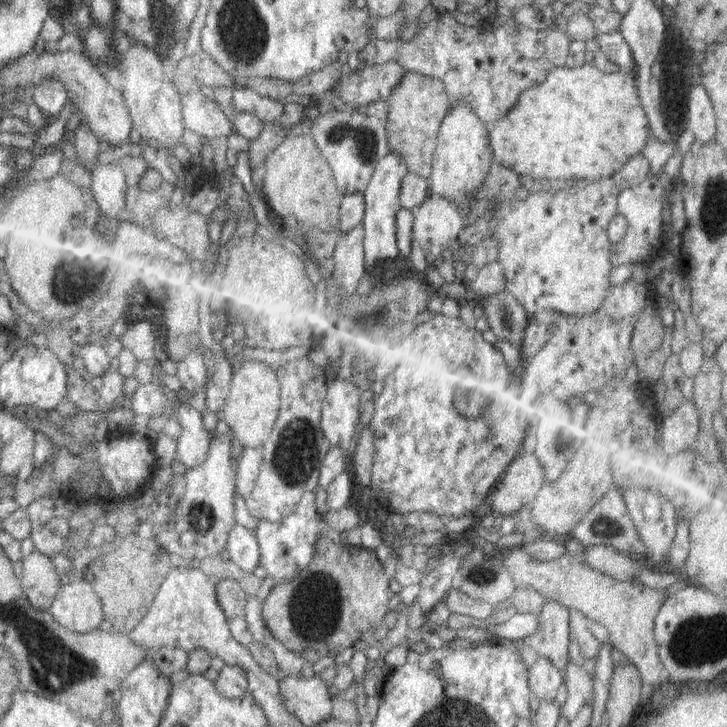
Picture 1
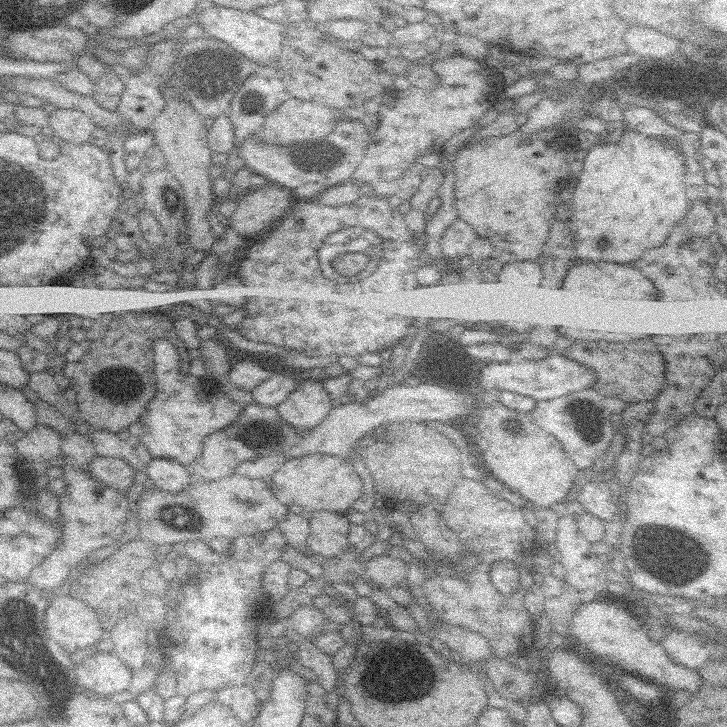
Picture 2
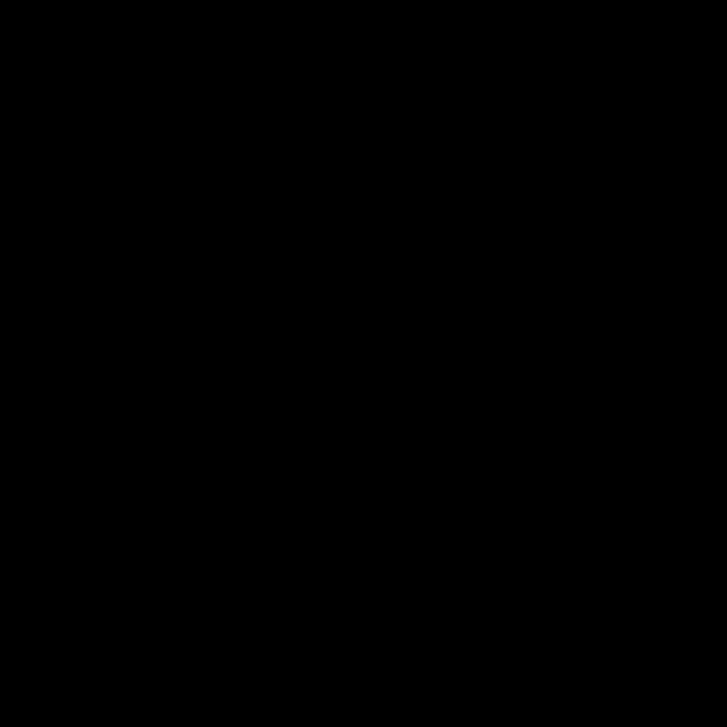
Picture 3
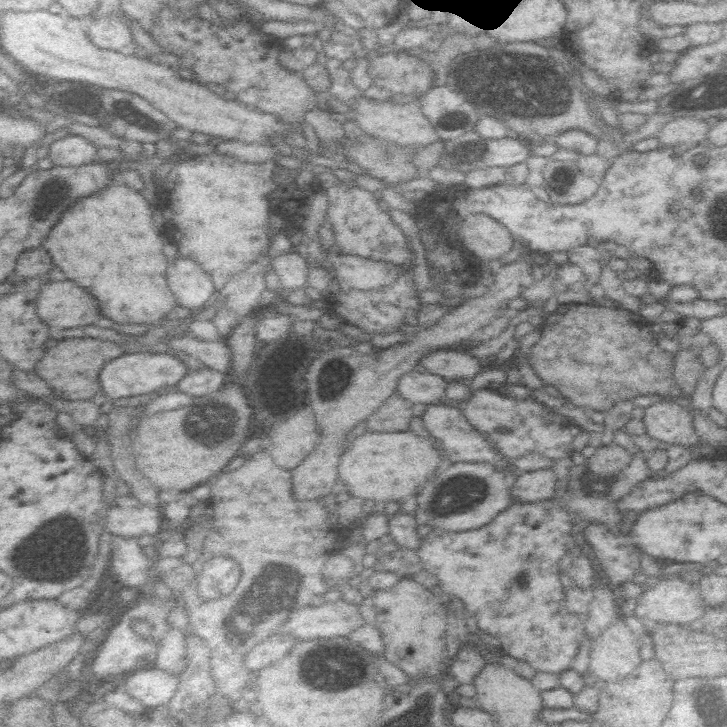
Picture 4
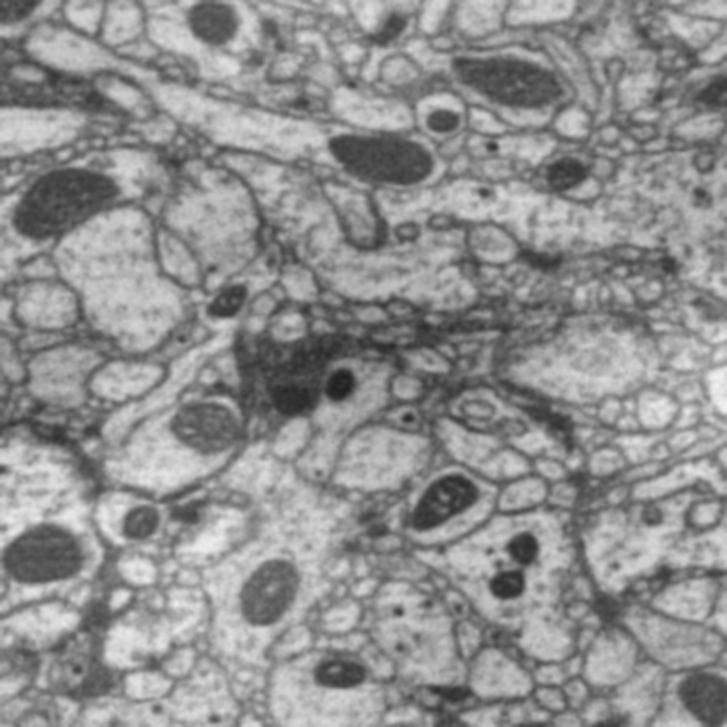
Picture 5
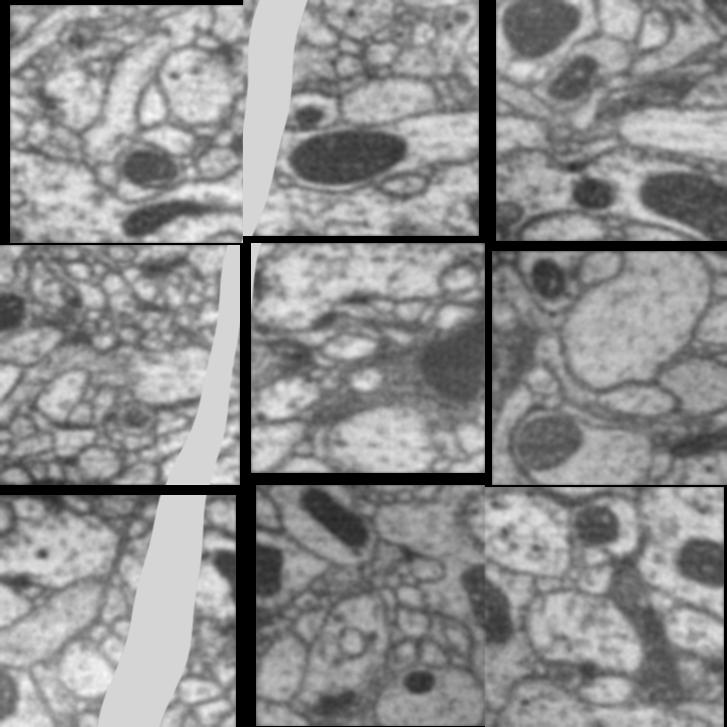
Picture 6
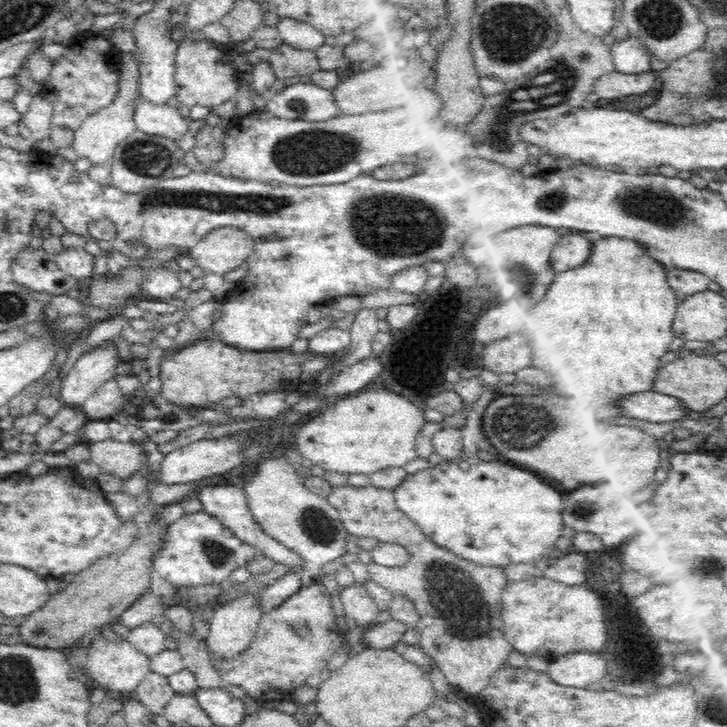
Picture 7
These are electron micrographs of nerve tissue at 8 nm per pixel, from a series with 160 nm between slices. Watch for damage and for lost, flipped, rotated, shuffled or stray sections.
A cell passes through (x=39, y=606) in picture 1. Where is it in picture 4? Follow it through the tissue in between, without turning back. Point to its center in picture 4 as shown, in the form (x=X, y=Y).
(x=615, y=654)

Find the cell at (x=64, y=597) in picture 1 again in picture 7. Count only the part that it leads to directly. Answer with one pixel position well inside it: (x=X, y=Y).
(x=15, y=592)

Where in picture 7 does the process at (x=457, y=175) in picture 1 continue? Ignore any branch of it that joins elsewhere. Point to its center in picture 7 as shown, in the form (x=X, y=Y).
(x=704, y=319)

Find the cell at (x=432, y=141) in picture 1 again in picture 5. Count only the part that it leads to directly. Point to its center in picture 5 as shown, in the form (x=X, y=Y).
(x=59, y=377)

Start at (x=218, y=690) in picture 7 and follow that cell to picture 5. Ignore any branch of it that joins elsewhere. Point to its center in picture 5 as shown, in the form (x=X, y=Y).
(x=488, y=720)

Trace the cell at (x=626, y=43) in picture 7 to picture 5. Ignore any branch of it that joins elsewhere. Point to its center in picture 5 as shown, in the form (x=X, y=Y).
(x=84, y=10)

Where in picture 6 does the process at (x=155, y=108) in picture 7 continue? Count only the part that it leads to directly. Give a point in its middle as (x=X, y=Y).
(x=167, y=137)

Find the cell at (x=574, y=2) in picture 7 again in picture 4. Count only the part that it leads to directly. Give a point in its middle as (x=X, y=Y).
(x=112, y=33)

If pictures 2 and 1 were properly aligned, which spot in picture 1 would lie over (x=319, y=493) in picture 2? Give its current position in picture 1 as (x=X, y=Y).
(x=246, y=389)

